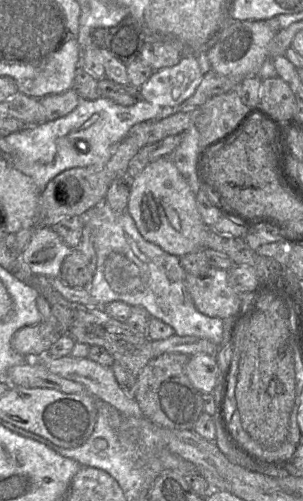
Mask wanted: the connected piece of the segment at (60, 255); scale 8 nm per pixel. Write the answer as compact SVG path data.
M44 227L33 233L30 242L20 253L20 258L34 275L57 278L63 260L70 254L71 250L51 227Z

